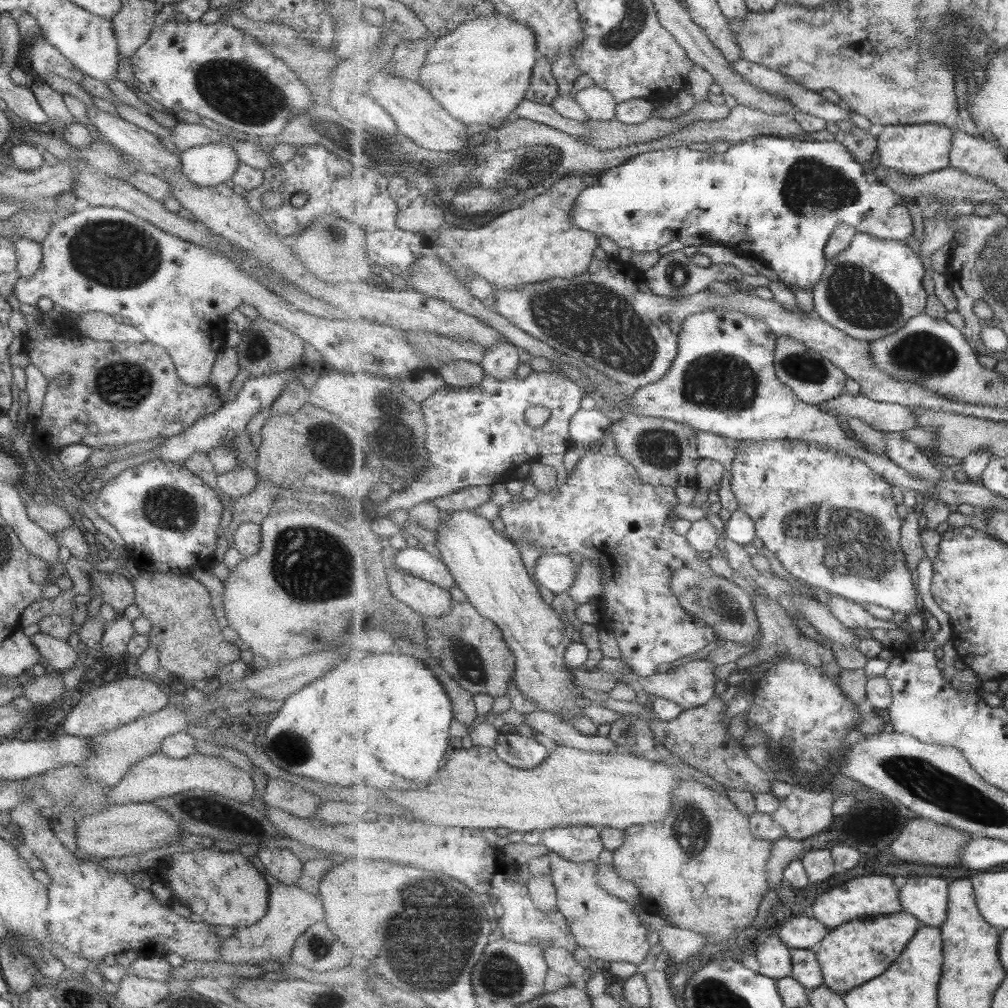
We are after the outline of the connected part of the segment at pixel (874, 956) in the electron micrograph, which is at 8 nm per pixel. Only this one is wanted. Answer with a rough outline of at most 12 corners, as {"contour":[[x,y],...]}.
{"contour":[[902,914],[840,926],[816,948],[834,992],[886,974],[923,925]]}

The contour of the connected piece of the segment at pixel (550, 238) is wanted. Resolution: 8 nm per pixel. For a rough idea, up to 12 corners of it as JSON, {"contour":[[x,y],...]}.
{"contour":[[564,178],[481,230],[431,246],[466,287],[574,279],[601,236],[572,218],[586,190]]}

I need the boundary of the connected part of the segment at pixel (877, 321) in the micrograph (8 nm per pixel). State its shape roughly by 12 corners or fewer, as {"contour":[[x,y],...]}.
{"contour":[[859,233],[813,289],[858,340],[927,310],[923,257]]}

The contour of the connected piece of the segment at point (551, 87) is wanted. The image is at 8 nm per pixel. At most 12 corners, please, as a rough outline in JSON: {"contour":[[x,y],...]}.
{"contour":[[541,56],[527,98],[553,105],[560,95],[554,64]]}

